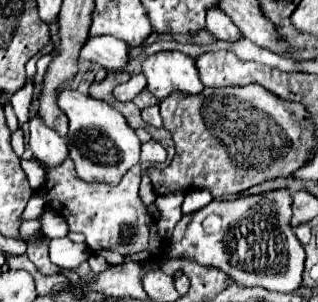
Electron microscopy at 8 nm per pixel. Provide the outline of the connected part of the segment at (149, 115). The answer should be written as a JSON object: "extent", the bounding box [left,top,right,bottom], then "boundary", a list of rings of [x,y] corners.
{"extent":[141,103,163,127],"boundary":[[[155,103],[155,105],[151,105],[151,107],[145,107],[145,109],[141,111],[141,115],[143,115],[143,121],[149,123],[149,125],[153,125],[153,127],[161,127],[161,125],[163,125],[161,115],[159,115],[159,103]]]}

